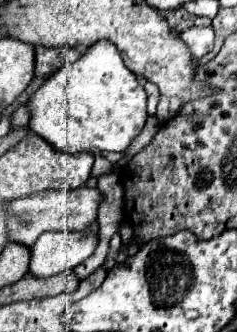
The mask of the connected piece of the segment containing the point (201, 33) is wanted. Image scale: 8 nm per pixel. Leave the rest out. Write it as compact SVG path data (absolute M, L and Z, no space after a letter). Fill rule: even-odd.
M193 26L181 32L181 40L191 48L195 58L203 58L213 50L213 26Z

